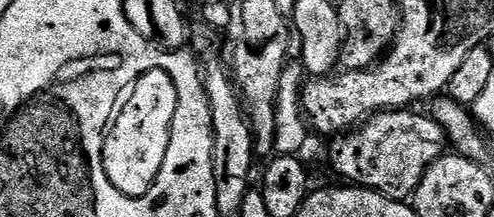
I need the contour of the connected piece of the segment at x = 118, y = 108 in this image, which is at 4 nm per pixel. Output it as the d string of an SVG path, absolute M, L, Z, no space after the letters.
M148 71L122 93L110 108L108 126L104 132L104 168L106 177L130 199L146 194L166 161L166 149L170 145L172 118L178 105L178 93L174 81L164 71Z

